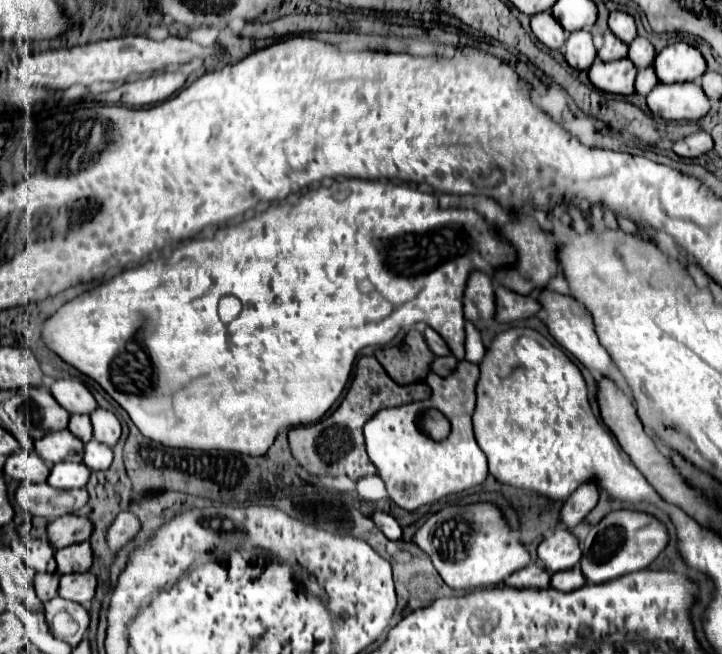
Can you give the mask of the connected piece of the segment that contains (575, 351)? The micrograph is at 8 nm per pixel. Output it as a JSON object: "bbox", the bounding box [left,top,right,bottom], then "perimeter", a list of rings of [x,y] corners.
{"bbox":[540,289,612,379],"perimeter":[[[548,289],[548,293],[540,293],[540,303],[544,305],[544,311],[548,313],[548,329],[552,333],[552,337],[566,349],[570,351],[586,369],[590,369],[594,375],[598,377],[610,377],[612,379],[612,359],[608,355],[608,351],[600,345],[596,329],[594,329],[594,321],[590,311],[576,299],[568,297],[568,295],[560,295]]]}

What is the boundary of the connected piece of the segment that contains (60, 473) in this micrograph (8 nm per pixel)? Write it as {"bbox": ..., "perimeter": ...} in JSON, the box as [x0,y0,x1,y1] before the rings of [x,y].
{"bbox":[48,463,90,489],"perimeter":[[[56,463],[50,469],[48,483],[56,489],[84,487],[90,477],[90,469],[84,463]]]}

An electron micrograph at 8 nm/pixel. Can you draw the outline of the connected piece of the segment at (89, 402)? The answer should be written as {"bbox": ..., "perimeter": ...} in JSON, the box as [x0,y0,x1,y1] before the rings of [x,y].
{"bbox":[50,379,98,413],"perimeter":[[[56,379],[50,391],[68,413],[92,413],[98,407],[92,393],[78,379]]]}

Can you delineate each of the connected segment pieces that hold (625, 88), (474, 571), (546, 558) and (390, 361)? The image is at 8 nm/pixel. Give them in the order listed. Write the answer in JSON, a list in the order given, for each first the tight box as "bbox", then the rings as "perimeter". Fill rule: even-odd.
[{"bbox":[588,59,636,95],"perimeter":[[[596,59],[588,69],[588,77],[592,85],[604,93],[614,95],[632,95],[634,93],[634,77],[636,67],[628,59],[618,59],[604,63]]]},{"bbox":[414,503,530,591],"perimeter":[[[490,503],[444,507],[418,529],[414,543],[432,559],[434,569],[452,589],[472,591],[492,587],[530,563],[524,545],[512,537],[498,507]]]},{"bbox":[538,527,580,573],"perimeter":[[[558,527],[554,535],[546,537],[538,545],[538,563],[550,573],[572,569],[578,561],[580,561],[578,541],[564,527]]]},{"bbox":[376,329,434,385],"perimeter":[[[412,329],[406,335],[402,347],[378,349],[376,359],[396,383],[404,385],[426,379],[430,363],[434,361],[434,353],[426,345],[424,337],[416,329]]]}]

